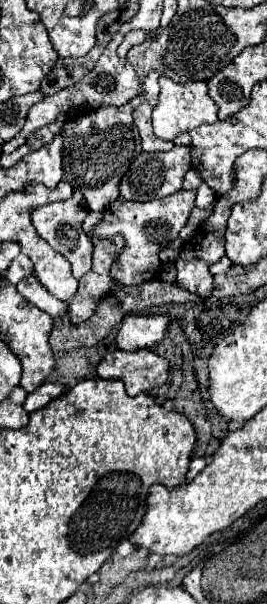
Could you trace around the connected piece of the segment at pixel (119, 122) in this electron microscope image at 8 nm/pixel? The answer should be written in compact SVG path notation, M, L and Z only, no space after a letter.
M137 95L127 105L121 107L99 107L77 121L69 121L63 127L65 133L65 179L79 189L91 211L103 213L113 201L119 199L119 181L133 163L133 159L143 151L141 137L133 123L133 109L145 101L145 95Z

